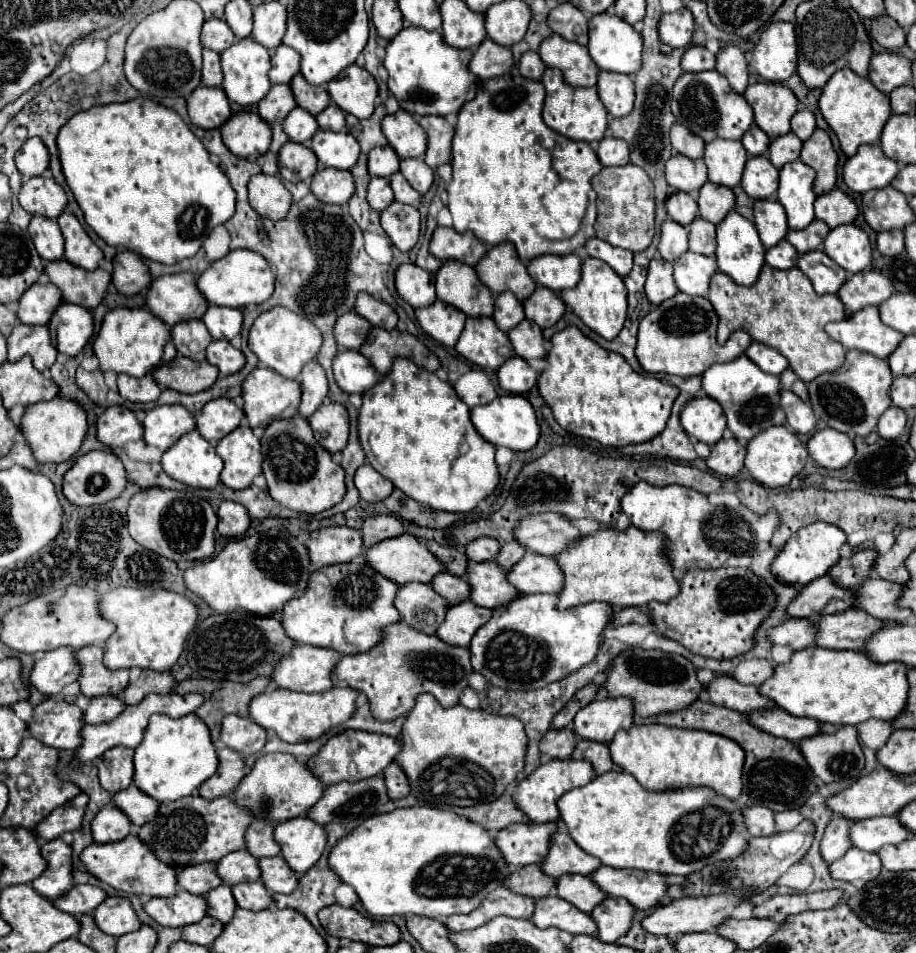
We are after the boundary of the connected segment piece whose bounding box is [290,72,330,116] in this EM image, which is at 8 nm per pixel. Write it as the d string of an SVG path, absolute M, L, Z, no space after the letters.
M300 72L292 78L290 88L292 88L294 96L296 96L298 106L302 106L304 110L312 112L312 116L322 112L330 104L328 90L324 86L310 86Z

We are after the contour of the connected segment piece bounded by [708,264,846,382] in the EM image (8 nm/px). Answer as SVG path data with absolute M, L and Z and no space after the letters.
M764 266L762 272L760 272L760 278L754 286L738 286L734 280L730 280L730 276L718 272L714 274L712 278L712 284L710 284L710 292L708 292L708 300L712 302L718 318L720 318L720 324L718 324L718 342L726 342L728 336L736 330L744 330L748 332L754 340L766 344L766 346L772 346L776 350L780 350L788 362L790 362L790 368L804 380L804 382L812 382L816 376L820 376L822 372L832 372L832 370L838 370L842 366L842 360L846 356L844 352L844 346L838 344L836 340L832 340L824 326L828 322L838 322L846 316L846 308L844 304L838 300L836 294L816 294L810 280L798 270L798 268L790 268L790 270L774 270L772 266Z

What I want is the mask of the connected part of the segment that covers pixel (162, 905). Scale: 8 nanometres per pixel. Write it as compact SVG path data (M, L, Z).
M178 890L170 898L150 898L144 904L146 914L160 926L184 928L206 916L206 900L186 890Z

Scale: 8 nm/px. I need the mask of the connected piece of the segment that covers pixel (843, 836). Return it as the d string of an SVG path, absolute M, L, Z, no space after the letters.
M840 816L832 818L830 824L824 830L824 836L820 840L820 856L824 858L826 864L832 864L834 860L842 858L844 852L852 846L850 838L848 838L848 830L850 830L848 820L842 820Z

